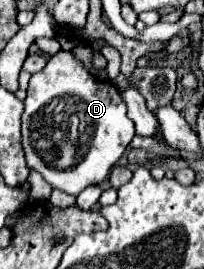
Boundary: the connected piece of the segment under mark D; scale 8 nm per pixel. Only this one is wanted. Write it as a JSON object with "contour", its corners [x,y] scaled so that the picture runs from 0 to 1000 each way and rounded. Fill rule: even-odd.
{"contour":[[[294,186],[235,216],[216,260],[157,275],[108,424],[108,550],[127,610],[196,639],[206,662],[275,706],[382,729],[412,699],[500,684],[657,498],[657,454],[618,431],[618,394],[569,320],[529,301],[471,297],[343,193]]]}

